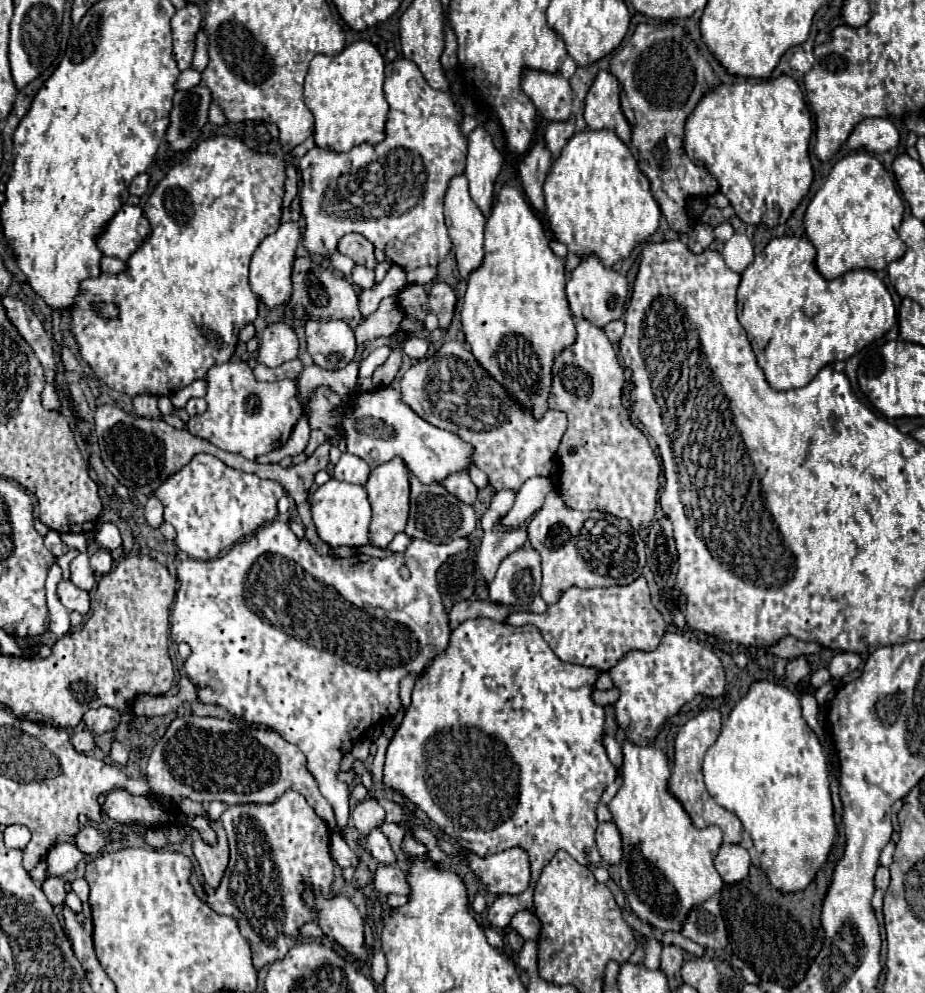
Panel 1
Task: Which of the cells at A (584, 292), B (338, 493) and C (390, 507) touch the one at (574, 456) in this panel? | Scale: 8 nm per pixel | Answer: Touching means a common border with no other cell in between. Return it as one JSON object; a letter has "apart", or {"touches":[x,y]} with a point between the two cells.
{"A":{"touches":[589,321]},"B":"apart","C":"apart"}

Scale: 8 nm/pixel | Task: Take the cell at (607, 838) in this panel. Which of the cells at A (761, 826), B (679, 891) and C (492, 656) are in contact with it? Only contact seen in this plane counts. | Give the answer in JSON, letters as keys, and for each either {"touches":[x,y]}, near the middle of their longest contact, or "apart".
{"A":"apart","B":{"touches":[620,838]},"C":{"touches":[596,844]}}

